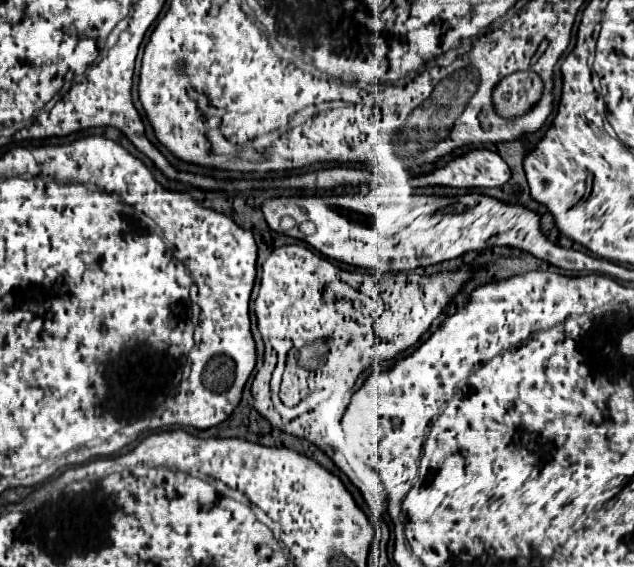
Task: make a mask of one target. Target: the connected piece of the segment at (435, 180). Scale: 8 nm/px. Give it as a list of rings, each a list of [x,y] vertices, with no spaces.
[[[473,148],[429,174],[413,176],[411,182],[413,186],[455,186],[471,190],[503,186],[509,176],[509,166],[501,160],[499,154],[485,148]]]

